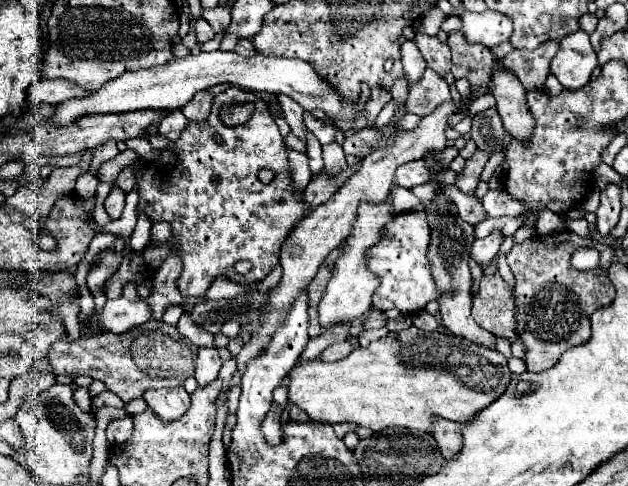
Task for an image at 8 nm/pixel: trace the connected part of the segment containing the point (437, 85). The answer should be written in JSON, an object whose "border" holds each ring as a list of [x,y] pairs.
{"border":[[[427,69],[421,81],[409,89],[405,111],[423,117],[447,101],[451,101],[447,81],[433,69]]]}

